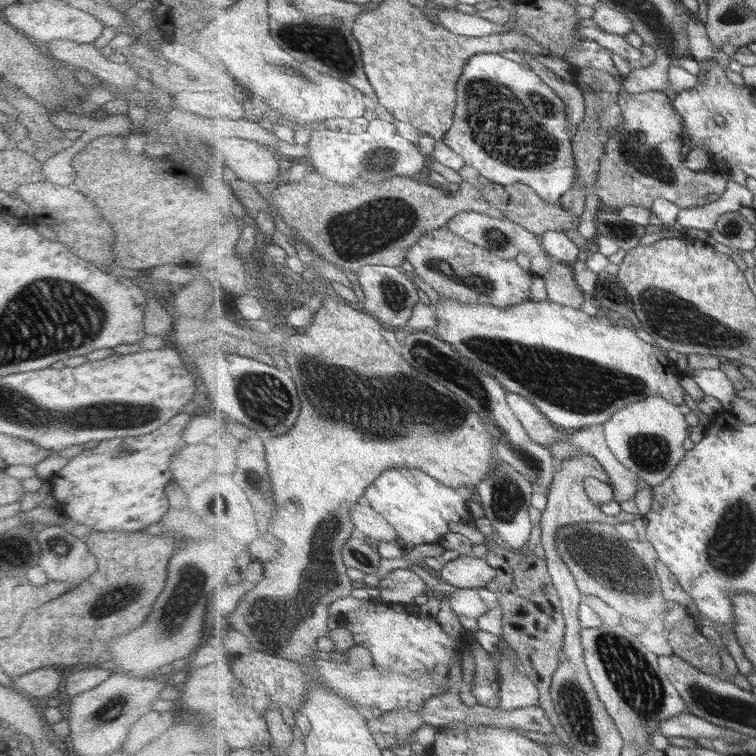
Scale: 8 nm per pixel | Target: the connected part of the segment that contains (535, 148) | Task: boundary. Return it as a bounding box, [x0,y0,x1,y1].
[444,53,577,204]

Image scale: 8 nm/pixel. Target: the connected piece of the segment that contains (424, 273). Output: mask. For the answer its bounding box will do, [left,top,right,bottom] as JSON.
[408,227,533,308]

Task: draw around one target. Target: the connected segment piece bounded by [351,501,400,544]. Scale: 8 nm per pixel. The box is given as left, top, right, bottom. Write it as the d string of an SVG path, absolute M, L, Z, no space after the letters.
M362 501L351 507L351 516L353 525L356 526L357 534L366 535L376 541L394 540L400 544L399 534L391 527L387 518L367 502Z

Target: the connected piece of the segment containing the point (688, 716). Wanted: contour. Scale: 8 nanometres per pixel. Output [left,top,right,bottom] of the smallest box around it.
[659,712,742,743]

